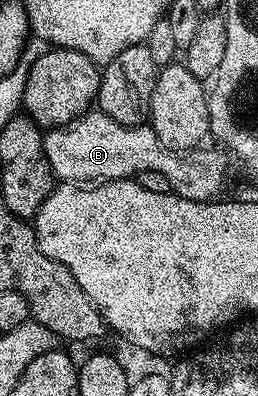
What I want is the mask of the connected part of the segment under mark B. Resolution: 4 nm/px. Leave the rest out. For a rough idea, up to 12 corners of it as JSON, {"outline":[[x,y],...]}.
{"outline":[[94,107],[42,138],[62,183],[160,171],[177,197],[213,201],[221,148],[165,149],[149,124]]}

